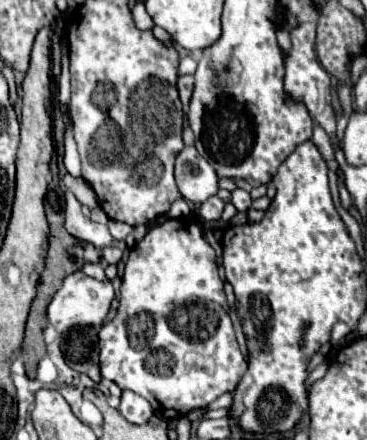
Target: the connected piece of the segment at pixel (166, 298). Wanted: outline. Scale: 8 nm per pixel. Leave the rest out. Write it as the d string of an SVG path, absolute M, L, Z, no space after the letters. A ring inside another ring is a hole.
M167 220L155 224L129 252L117 316L99 330L101 376L115 382L121 390L127 388L147 398L155 414L169 420L183 416L193 408L207 408L221 394L235 390L247 372L247 362L235 340L235 330L225 304L215 250L203 238L199 224L193 220ZM213 300L221 300L221 306Z

